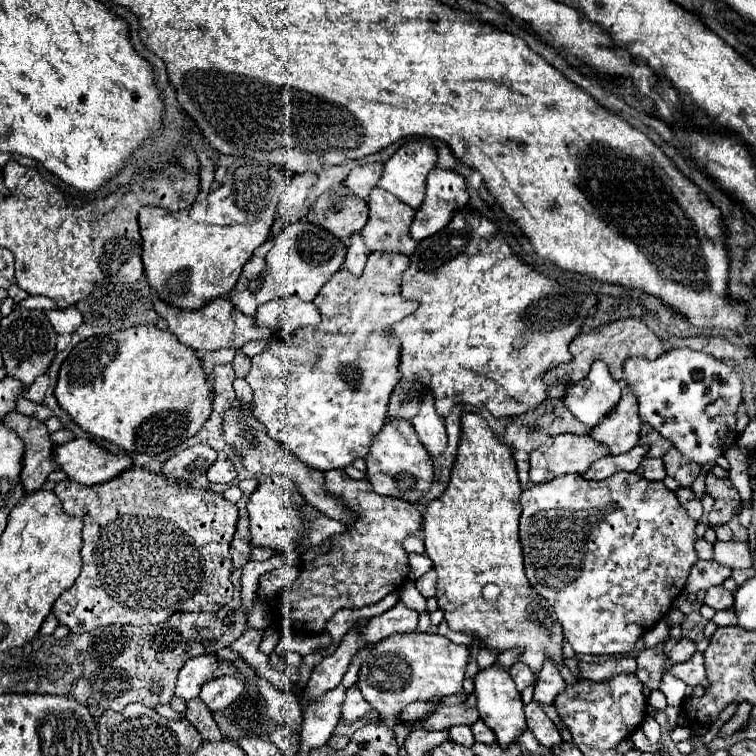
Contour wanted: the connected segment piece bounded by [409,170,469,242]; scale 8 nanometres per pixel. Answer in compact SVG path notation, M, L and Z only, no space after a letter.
M433 170L427 176L425 198L415 210L409 236L419 242L439 232L451 220L451 212L463 210L467 200L469 194L463 176L447 170Z

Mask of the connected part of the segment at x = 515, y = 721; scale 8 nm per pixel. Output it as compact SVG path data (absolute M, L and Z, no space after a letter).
M491 666L487 670L481 670L475 676L475 684L481 684L479 690L477 690L477 710L479 710L479 718L495 732L495 738L497 738L499 746L503 750L507 750L527 730L521 694L515 688L511 676L507 676L507 670L499 668L499 666Z

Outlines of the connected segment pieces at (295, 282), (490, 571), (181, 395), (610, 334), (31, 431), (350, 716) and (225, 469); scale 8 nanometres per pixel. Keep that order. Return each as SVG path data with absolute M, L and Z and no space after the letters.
M311 222L289 224L267 252L267 268L277 282L281 296L297 296L301 300L313 300L319 288L341 268L345 260L345 246L321 226Z
M463 414L461 418L461 442L459 442L459 452L457 452L457 460L455 460L455 466L453 466L453 472L451 472L451 482L449 482L449 488L433 502L427 504L425 508L425 514L423 514L423 532L425 532L425 552L427 556L433 560L433 568L437 572L437 602L439 602L439 608L443 610L445 614L445 620L449 624L451 630L455 632L465 632L465 634L471 634L473 638L477 638L481 642L481 648L487 648L487 650L497 650L497 652L505 652L509 648L519 648L521 650L521 656L519 656L519 662L527 664L531 668L531 672L535 676L539 676L545 660L553 660L557 666L563 666L565 662L565 656L563 656L563 628L551 608L551 604L547 600L543 600L529 584L527 576L525 576L525 570L523 570L523 554L521 554L521 544L519 544L519 516L521 516L521 502L519 502L519 496L521 496L523 488L521 488L521 482L517 478L517 472L515 472L515 460L511 458L511 448L507 448L507 444L501 444L489 430L487 422L479 416L479 414Z
M135 326L79 342L61 364L55 398L71 420L93 438L107 440L129 454L159 454L179 446L199 432L211 414L213 394L195 350L179 344L169 330L157 326Z
M627 318L627 320L615 320L615 322L607 322L603 326L599 326L597 330L591 330L589 334L579 334L575 336L575 340L571 342L571 354L573 354L573 360L569 364L563 364L563 366L557 366L553 368L551 372L545 372L543 374L543 380L547 386L555 386L555 384L569 384L569 382L579 382L591 368L591 364L595 360L603 360L609 370L611 370L611 376L615 380L621 378L621 364L623 360L631 358L631 356L643 356L647 360L653 360L657 358L659 354L665 352L665 342L655 336L647 326L645 322L637 320L637 318Z
M9 412L3 418L3 424L13 432L17 432L19 438L23 438L25 452L21 462L23 470L19 478L27 494L37 492L45 484L49 472L57 470L57 466L51 462L53 444L49 440L49 432L43 422L31 416L23 416L19 412Z
M357 684L349 686L345 690L345 702L341 704L341 722L343 724L353 724L357 720L363 720L373 712L373 706L363 698L361 690Z
M217 460L217 462L211 464L211 468L207 470L209 482L223 482L223 484L229 484L235 476L237 476L237 472L235 472L231 460Z

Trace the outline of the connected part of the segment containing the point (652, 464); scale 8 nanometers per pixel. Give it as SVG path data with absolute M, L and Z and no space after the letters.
M645 458L641 462L641 466L637 468L637 474L645 480L651 480L651 482L657 482L657 480L663 480L665 478L665 472L663 472L663 462L661 458Z

